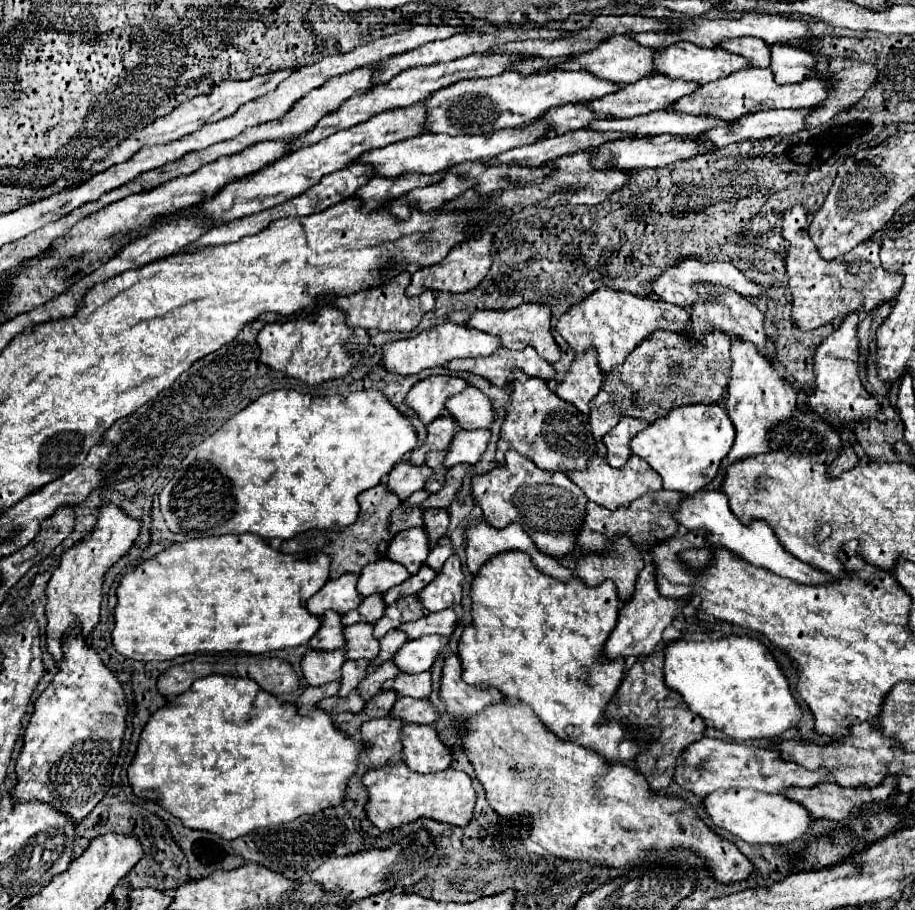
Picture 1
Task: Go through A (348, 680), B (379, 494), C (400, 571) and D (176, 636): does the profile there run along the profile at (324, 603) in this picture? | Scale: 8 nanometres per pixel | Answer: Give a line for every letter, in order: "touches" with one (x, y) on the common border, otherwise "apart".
A: apart
B: touches (344, 573)
C: touches (356, 587)
D: touches (311, 596)

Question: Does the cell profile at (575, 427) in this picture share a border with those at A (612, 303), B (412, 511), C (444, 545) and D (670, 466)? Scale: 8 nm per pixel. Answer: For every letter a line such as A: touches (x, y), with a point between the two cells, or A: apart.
A: apart
B: apart
C: apart
D: apart

